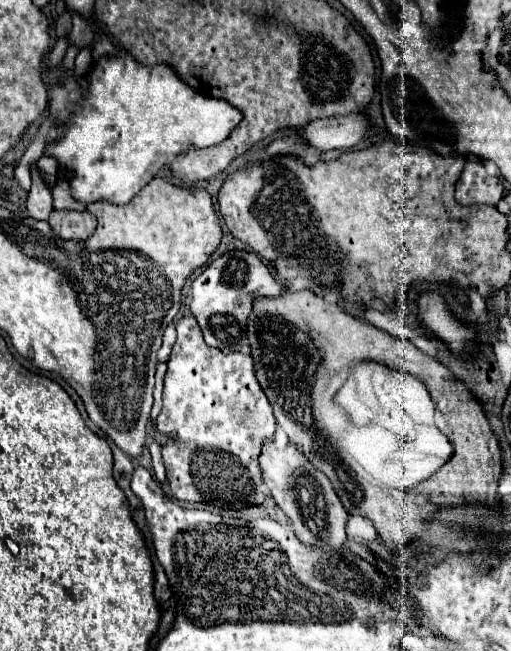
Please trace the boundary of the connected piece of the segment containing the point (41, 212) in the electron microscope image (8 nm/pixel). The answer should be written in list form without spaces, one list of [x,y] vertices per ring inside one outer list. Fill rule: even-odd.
[[[36,163],[30,165],[30,175],[32,175],[32,189],[28,193],[28,211],[30,217],[34,219],[48,219],[52,213],[52,191],[46,185],[42,173],[38,171]]]

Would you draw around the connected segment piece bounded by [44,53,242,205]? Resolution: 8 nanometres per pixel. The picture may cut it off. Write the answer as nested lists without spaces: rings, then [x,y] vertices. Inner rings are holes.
[[[126,53],[126,59],[124,57],[102,57],[96,67],[92,67],[90,71],[90,85],[88,85],[88,91],[84,95],[84,91],[80,89],[80,85],[74,81],[74,79],[64,79],[66,85],[56,85],[50,89],[50,115],[52,117],[58,117],[62,121],[66,121],[66,133],[58,139],[58,143],[48,143],[46,145],[46,155],[54,157],[60,167],[64,169],[72,169],[74,175],[72,175],[72,195],[74,199],[82,201],[82,203],[94,203],[94,201],[110,201],[110,203],[116,203],[116,205],[126,205],[166,163],[170,157],[174,155],[180,155],[180,153],[186,153],[190,147],[198,147],[198,149],[204,149],[204,147],[214,147],[218,143],[222,143],[230,133],[232,129],[242,121],[242,113],[238,109],[234,109],[230,103],[222,101],[222,99],[214,99],[214,97],[204,97],[200,93],[196,93],[194,89],[186,87],[186,83],[182,83],[178,79],[178,75],[170,69],[170,67],[164,67],[164,65],[152,65],[152,67],[144,67],[144,65],[138,65],[128,53]]]

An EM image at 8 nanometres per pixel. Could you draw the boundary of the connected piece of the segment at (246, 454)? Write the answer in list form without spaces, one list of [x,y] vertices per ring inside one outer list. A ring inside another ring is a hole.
[[[192,315],[182,317],[176,329],[178,339],[164,377],[162,411],[156,419],[158,431],[172,437],[162,447],[172,495],[180,501],[208,503],[232,511],[262,505],[266,495],[260,493],[262,469],[258,457],[262,445],[274,437],[276,419],[254,375],[254,361],[250,355],[224,355],[208,347]]]

